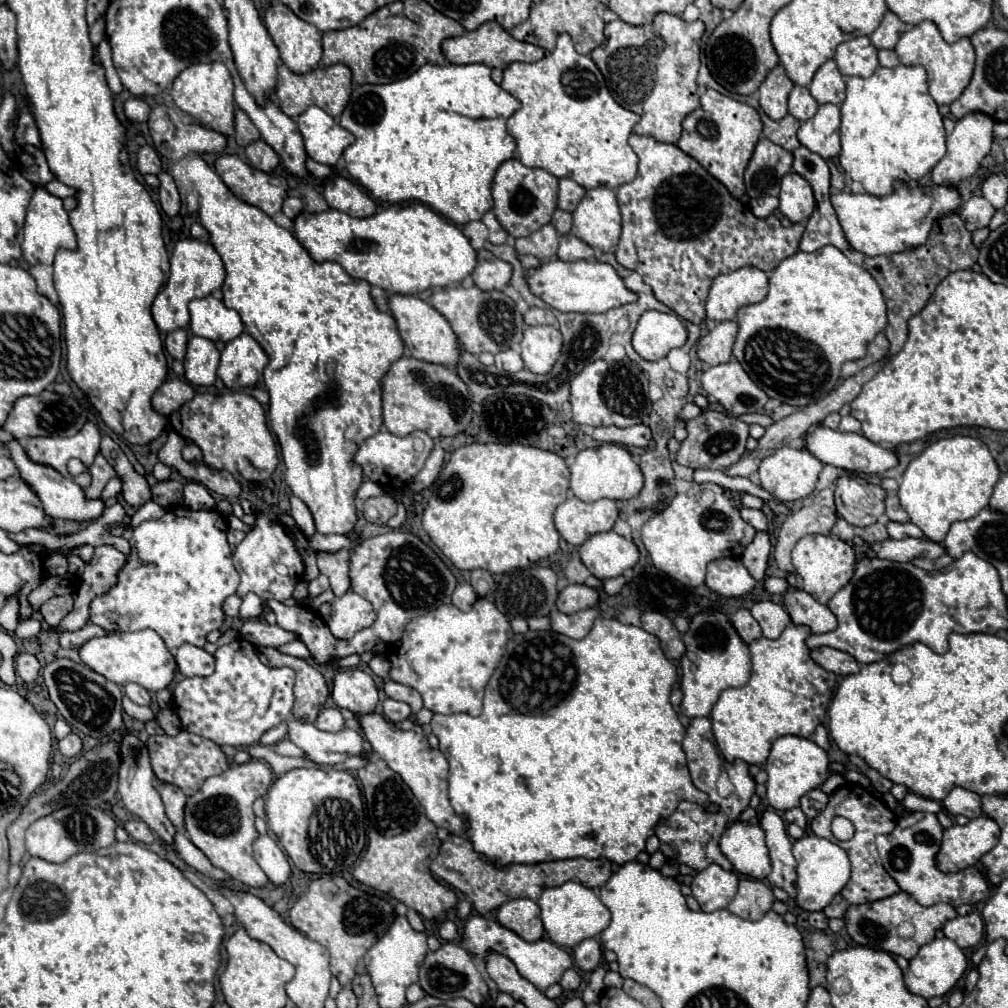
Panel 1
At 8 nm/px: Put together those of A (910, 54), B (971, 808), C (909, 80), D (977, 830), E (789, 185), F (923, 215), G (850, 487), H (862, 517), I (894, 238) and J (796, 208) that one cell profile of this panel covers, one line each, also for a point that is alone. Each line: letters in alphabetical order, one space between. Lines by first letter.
A
B
C
D
E J
F I
G H

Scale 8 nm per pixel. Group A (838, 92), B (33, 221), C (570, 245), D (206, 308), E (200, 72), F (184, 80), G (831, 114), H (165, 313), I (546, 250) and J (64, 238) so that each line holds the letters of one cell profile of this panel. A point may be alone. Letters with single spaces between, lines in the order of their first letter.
A
B J
C
D
E F
G
H
I

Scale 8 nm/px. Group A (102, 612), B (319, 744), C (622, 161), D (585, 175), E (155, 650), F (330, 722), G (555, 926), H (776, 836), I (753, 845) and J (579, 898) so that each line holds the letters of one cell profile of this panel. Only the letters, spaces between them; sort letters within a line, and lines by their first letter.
A
B
C D
E
F
G J
H
I

